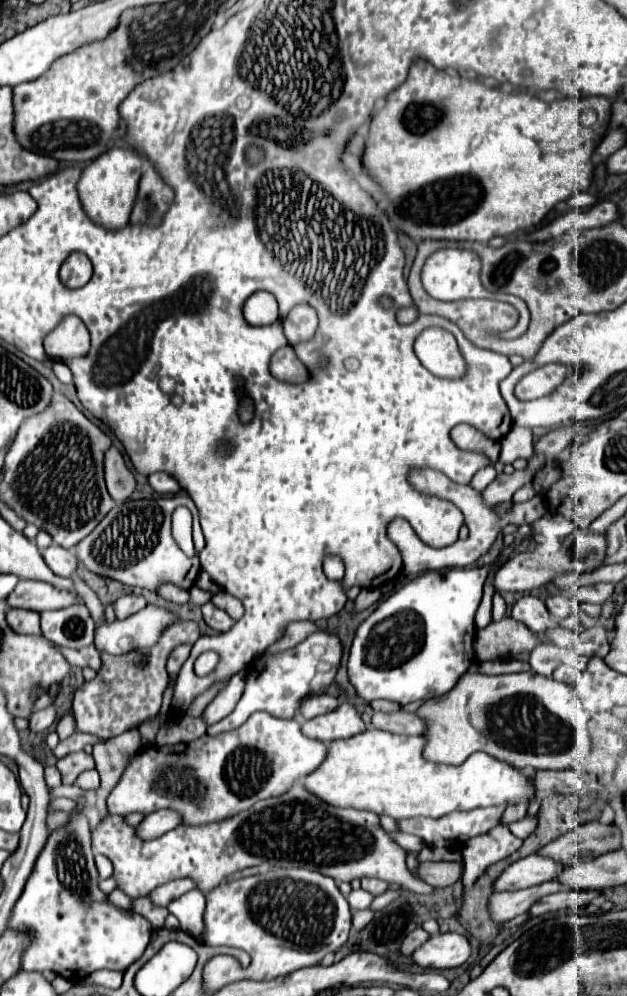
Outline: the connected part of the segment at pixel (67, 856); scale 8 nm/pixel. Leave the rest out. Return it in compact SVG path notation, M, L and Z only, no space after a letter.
M79 812L63 830L49 834L45 850L13 906L9 930L31 936L31 944L21 958L21 970L53 970L67 980L71 980L71 974L73 980L79 980L99 968L123 972L141 958L151 940L151 924L141 914L113 906L101 892L97 876L89 824Z

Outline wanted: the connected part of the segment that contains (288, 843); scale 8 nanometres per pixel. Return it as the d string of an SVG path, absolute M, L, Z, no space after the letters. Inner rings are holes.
M295 782L285 794L277 798L259 800L255 806L235 814L233 818L211 822L211 824L201 824L201 826L181 824L155 840L141 840L135 826L125 822L125 816L107 814L93 832L93 848L99 854L105 854L113 862L113 868L115 868L113 876L119 882L119 890L123 890L131 898L149 896L157 886L167 884L177 878L187 878L187 876L199 884L199 890L209 892L215 886L219 886L225 878L229 878L231 874L243 868L249 868L249 866L259 866L263 862L267 862L269 866L281 866L281 868L299 866L299 868L315 870L325 876L331 876L337 882L351 882L355 878L375 876L375 878L395 882L401 888L409 888L419 894L431 894L435 890L429 884L415 880L411 876L411 872L405 866L407 854L379 826L377 814L369 810L329 806L327 802L321 802L321 798L315 798L313 792L305 790L303 782Z

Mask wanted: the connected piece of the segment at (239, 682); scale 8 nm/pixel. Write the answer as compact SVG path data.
M239 672L225 684L225 688L219 690L219 694L211 700L211 704L203 712L203 720L207 726L219 722L219 718L223 718L235 710L241 694L245 690L245 680L247 680L245 672Z

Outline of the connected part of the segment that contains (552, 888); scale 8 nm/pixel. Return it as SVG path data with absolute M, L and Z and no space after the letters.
M551 880L551 882L543 882L541 886L531 886L531 888L523 888L523 890L495 892L491 898L491 904L489 904L491 918L495 922L513 920L519 914L529 912L533 902L539 902L543 896L553 894L553 892L561 892L561 890L569 890L569 886L565 886L557 880Z

